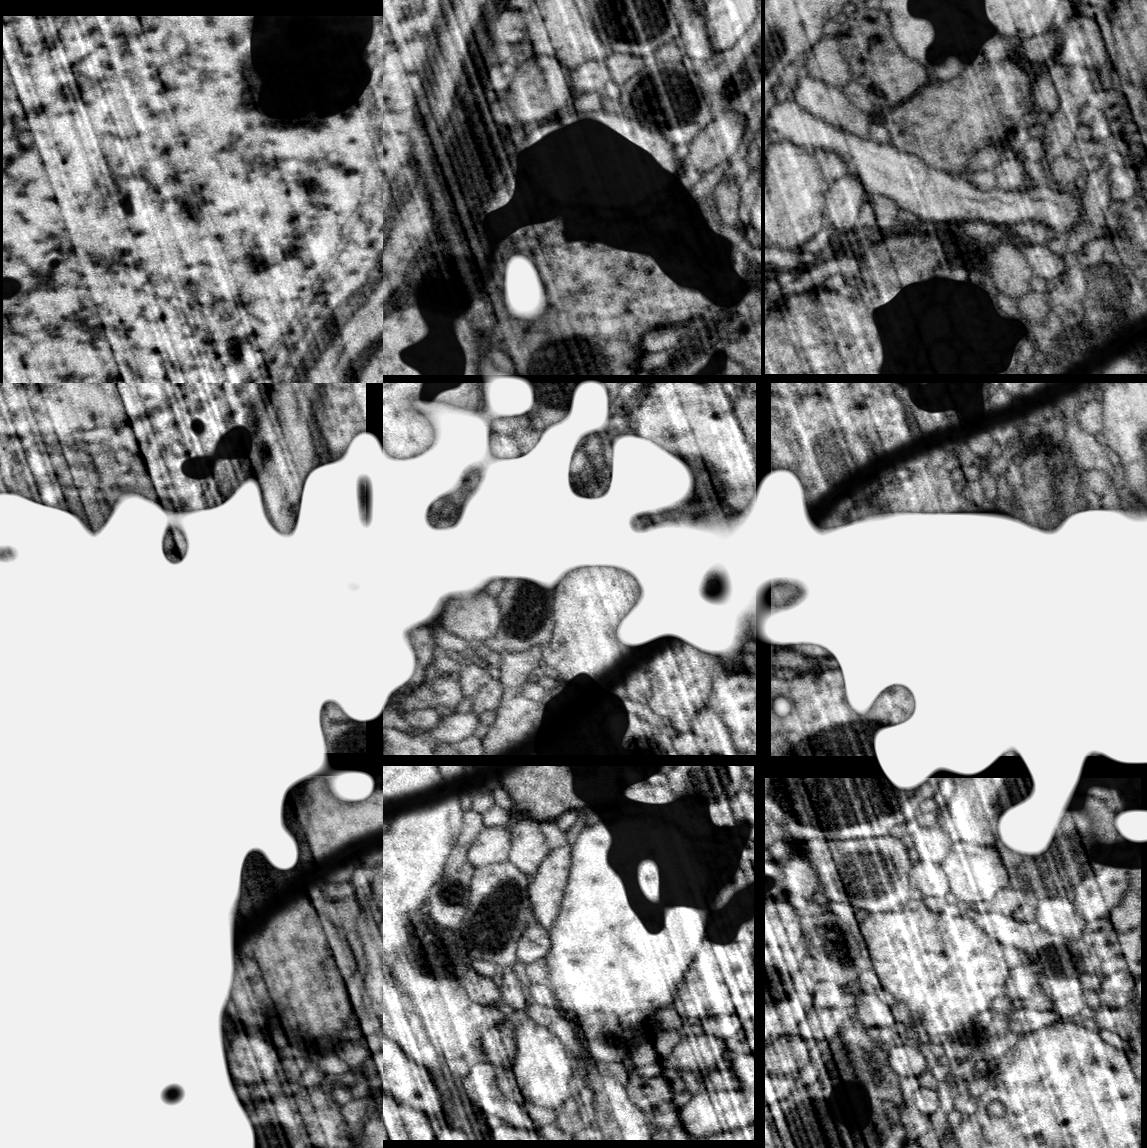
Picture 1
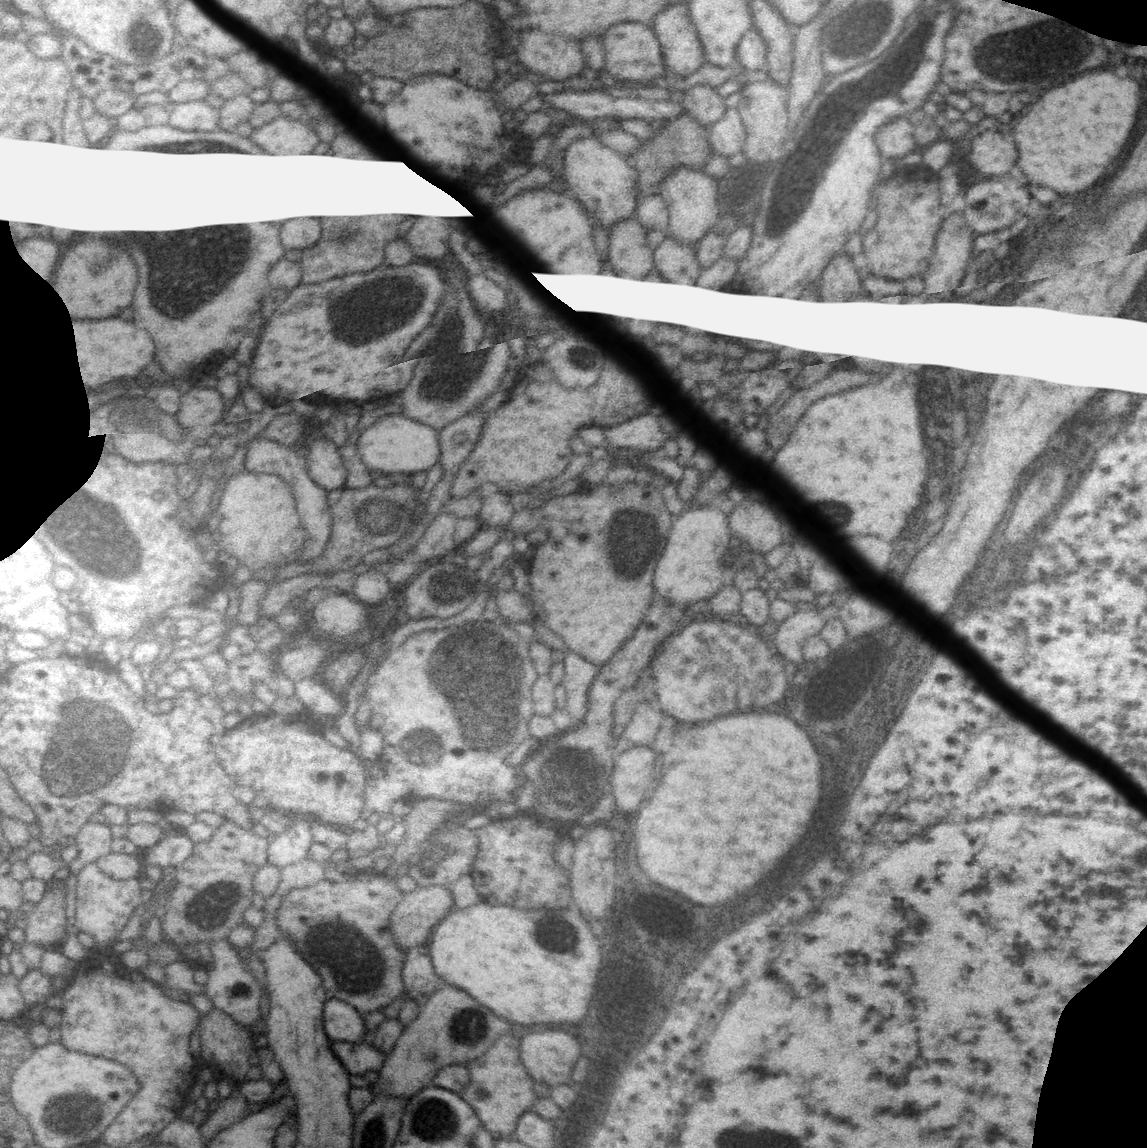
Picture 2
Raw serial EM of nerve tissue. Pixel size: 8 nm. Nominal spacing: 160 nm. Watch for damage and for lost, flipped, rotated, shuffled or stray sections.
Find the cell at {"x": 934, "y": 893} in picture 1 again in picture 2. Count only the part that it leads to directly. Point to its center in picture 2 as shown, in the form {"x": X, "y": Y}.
{"x": 299, "y": 232}

